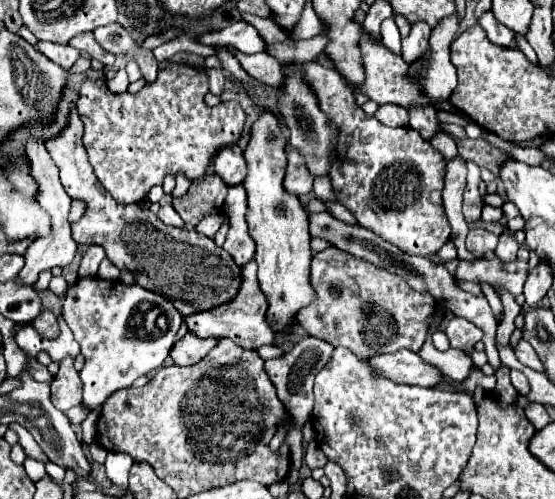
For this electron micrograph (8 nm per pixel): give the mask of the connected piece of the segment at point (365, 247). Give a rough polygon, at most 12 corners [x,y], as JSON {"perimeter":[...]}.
{"perimeter":[[322,212],[310,234],[430,292],[484,330],[488,364],[500,370],[496,320],[484,296],[460,290],[444,264],[410,256],[362,226]]}

